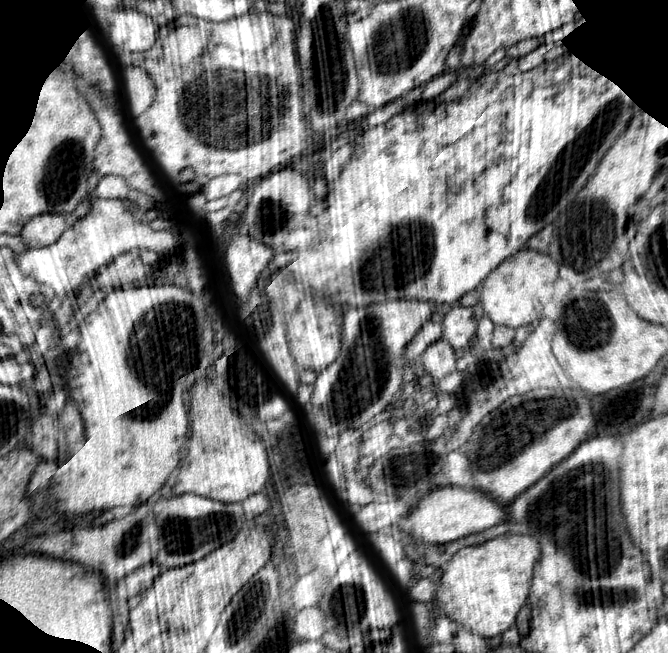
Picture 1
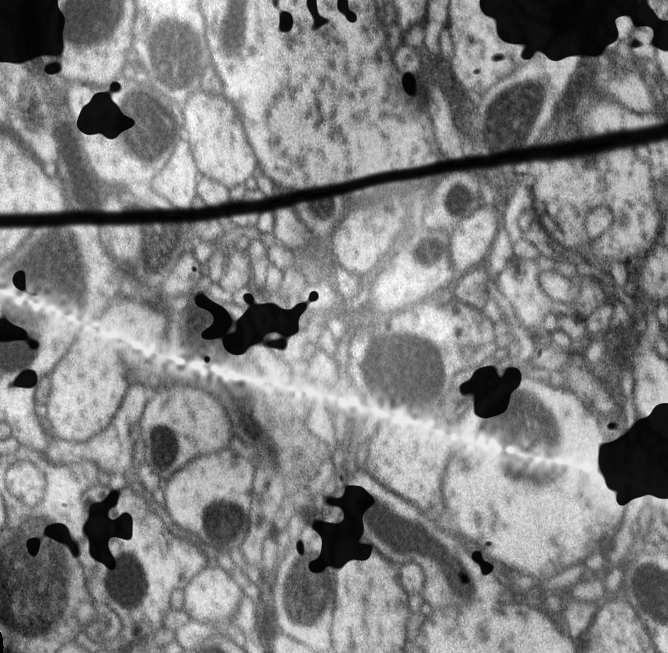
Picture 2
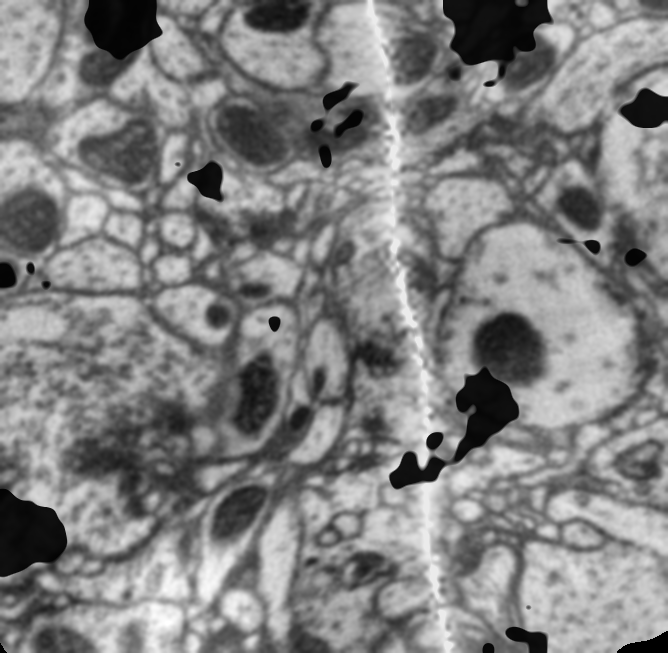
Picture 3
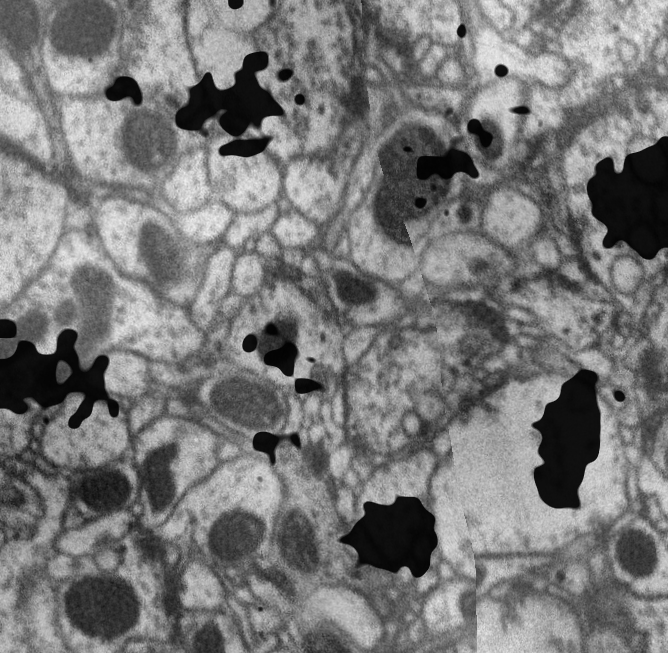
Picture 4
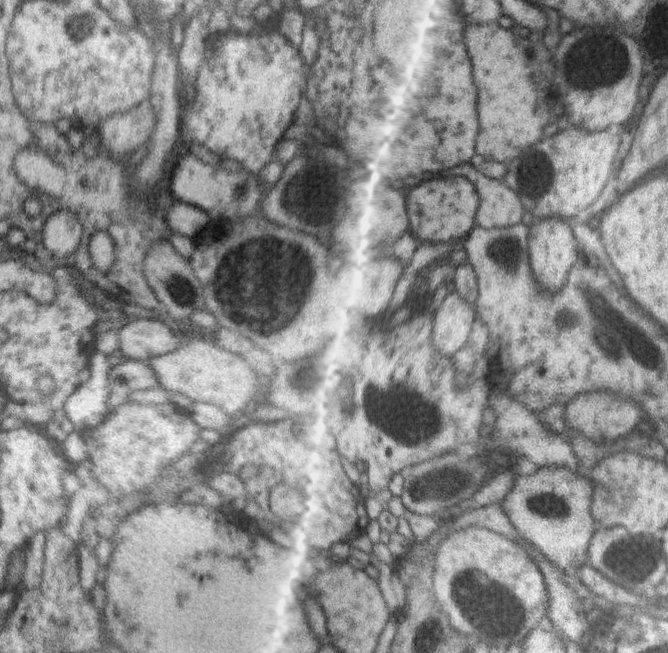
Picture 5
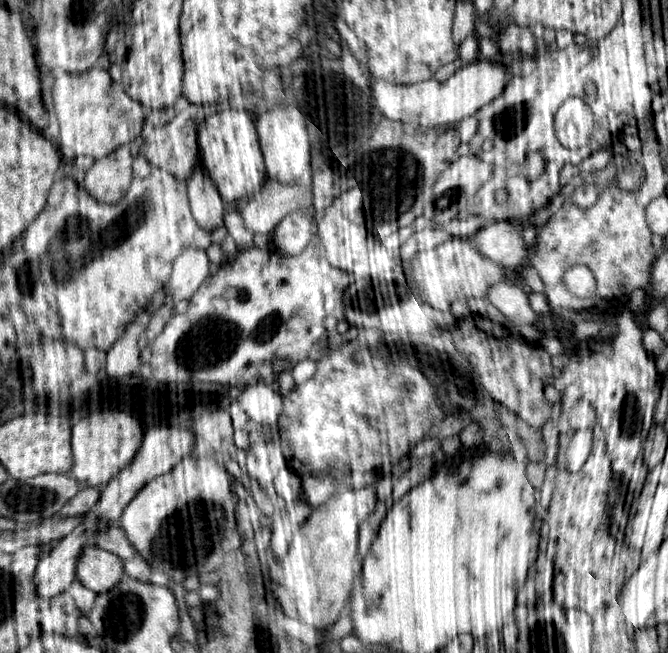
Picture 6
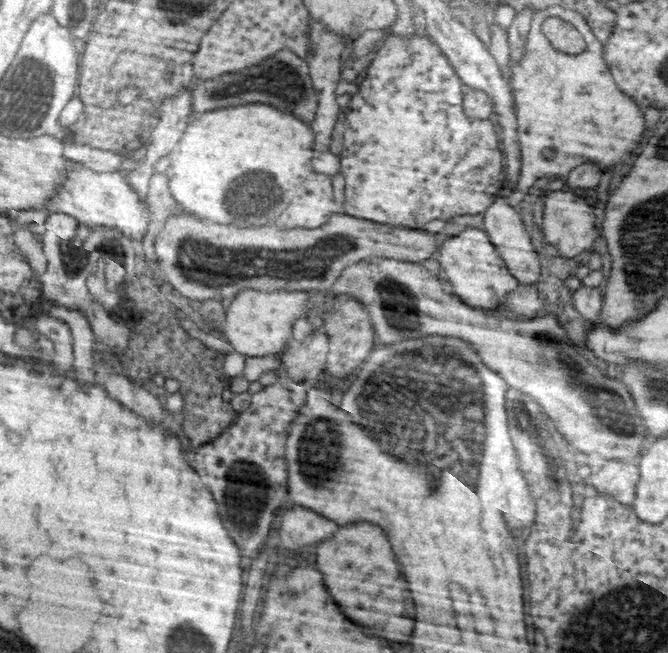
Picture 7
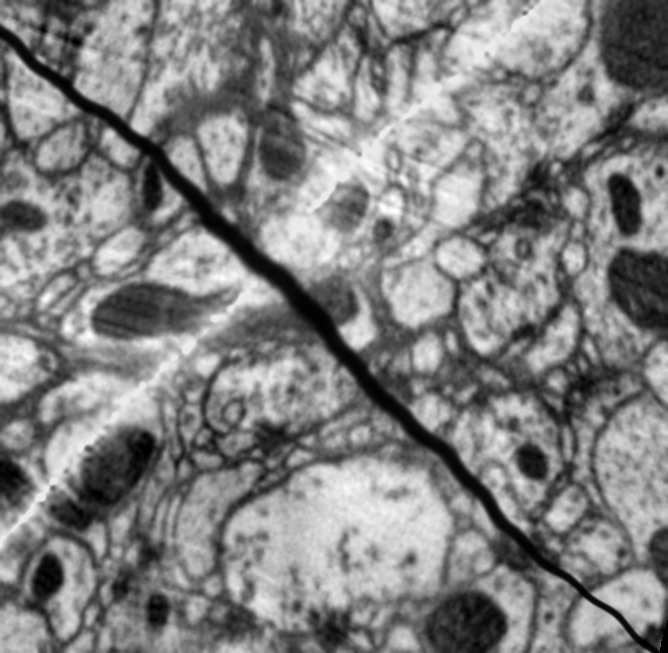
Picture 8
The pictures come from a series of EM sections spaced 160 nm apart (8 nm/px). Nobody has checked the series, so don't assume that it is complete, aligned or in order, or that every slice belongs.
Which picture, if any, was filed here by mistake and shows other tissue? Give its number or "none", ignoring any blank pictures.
7

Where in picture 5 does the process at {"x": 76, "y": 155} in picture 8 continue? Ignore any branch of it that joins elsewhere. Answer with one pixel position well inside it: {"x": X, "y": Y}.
{"x": 551, "y": 247}

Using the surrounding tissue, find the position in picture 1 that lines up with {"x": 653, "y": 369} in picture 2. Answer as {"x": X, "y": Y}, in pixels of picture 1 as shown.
{"x": 90, "y": 233}

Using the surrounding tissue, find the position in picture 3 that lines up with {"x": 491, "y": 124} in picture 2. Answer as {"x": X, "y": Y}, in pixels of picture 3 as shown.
{"x": 228, "y": 515}

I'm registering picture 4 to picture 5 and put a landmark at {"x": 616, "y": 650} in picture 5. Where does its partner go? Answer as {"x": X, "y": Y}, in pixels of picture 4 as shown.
{"x": 119, "y": 571}

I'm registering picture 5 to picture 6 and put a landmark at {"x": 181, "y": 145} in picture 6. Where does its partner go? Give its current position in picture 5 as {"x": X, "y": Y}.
{"x": 488, "y": 197}

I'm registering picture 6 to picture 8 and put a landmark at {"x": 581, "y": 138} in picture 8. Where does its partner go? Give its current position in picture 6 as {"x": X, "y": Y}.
{"x": 633, "y": 92}

